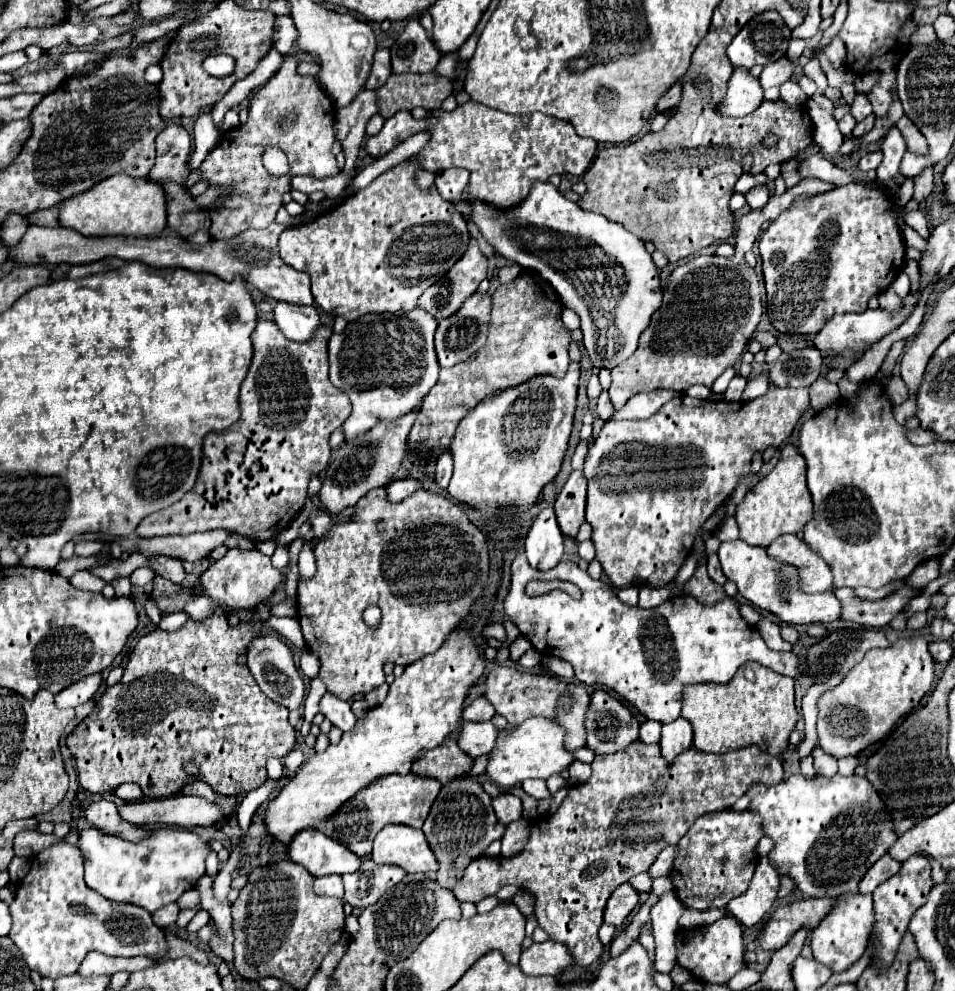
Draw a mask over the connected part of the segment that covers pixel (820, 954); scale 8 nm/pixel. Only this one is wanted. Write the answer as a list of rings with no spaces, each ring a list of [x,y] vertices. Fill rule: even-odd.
[[[848,893],[840,895],[834,901],[834,907],[828,915],[810,931],[810,947],[814,951],[814,959],[830,967],[834,973],[846,971],[852,963],[856,963],[870,939],[870,931],[874,925],[874,911],[872,911],[872,895],[862,893]]]

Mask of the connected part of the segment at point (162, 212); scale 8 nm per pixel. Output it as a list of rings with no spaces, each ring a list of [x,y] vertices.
[[[118,173],[104,179],[90,191],[62,201],[60,223],[86,237],[160,235],[166,227],[166,195],[158,183],[150,183],[148,179],[132,179],[130,175]]]

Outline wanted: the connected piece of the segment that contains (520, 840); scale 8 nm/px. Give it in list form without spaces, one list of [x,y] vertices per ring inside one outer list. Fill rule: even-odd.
[[[520,819],[516,823],[510,823],[506,827],[504,837],[502,837],[502,853],[500,855],[514,857],[516,853],[520,853],[524,843],[528,841],[528,829],[530,829],[530,825],[524,819]]]

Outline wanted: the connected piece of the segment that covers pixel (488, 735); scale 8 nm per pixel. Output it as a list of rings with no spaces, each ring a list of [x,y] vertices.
[[[492,721],[482,723],[462,723],[462,731],[458,737],[458,745],[462,751],[466,751],[470,757],[486,755],[494,749],[498,739],[498,727]]]

